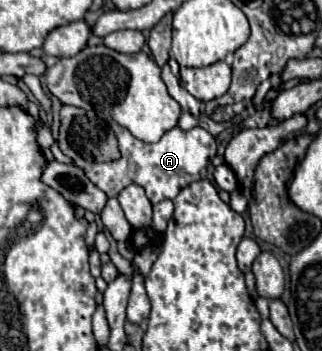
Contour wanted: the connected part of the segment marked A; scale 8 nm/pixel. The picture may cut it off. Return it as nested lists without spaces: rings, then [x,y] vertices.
[[[62,106],[56,142],[74,166],[82,168],[108,198],[118,196],[118,192],[128,184],[140,184],[152,204],[166,198],[174,200],[188,182],[206,178],[208,160],[216,154],[216,140],[200,126],[188,132],[174,126],[156,144],[148,144],[134,138],[112,118],[98,116],[96,112],[86,112],[76,106]]]

